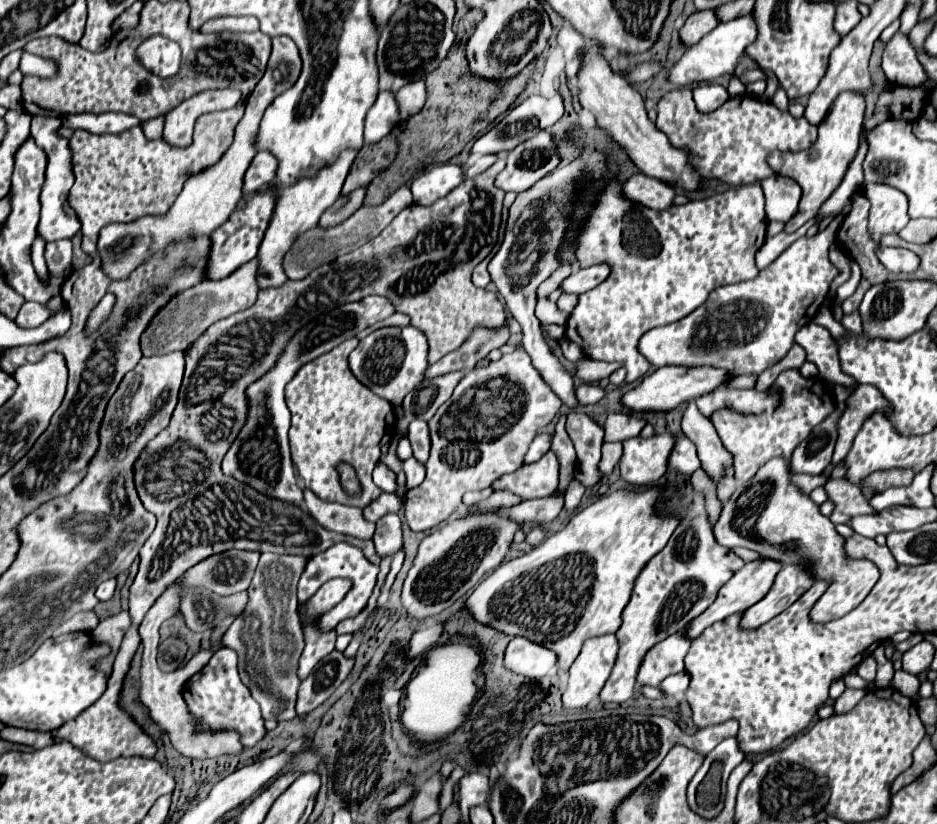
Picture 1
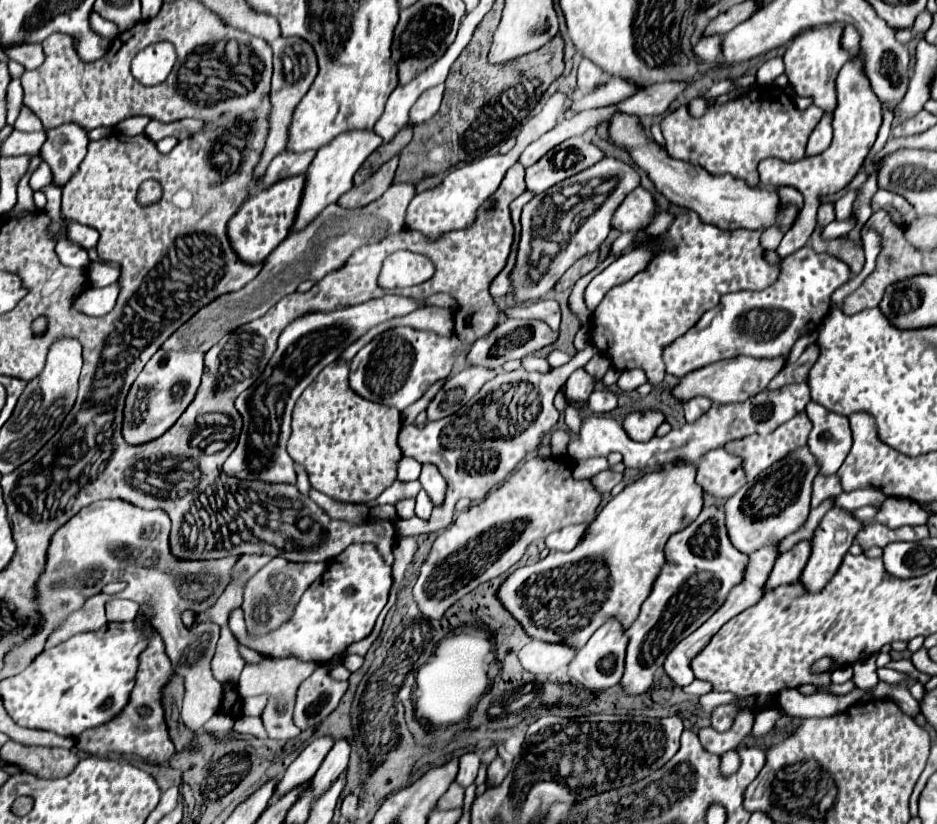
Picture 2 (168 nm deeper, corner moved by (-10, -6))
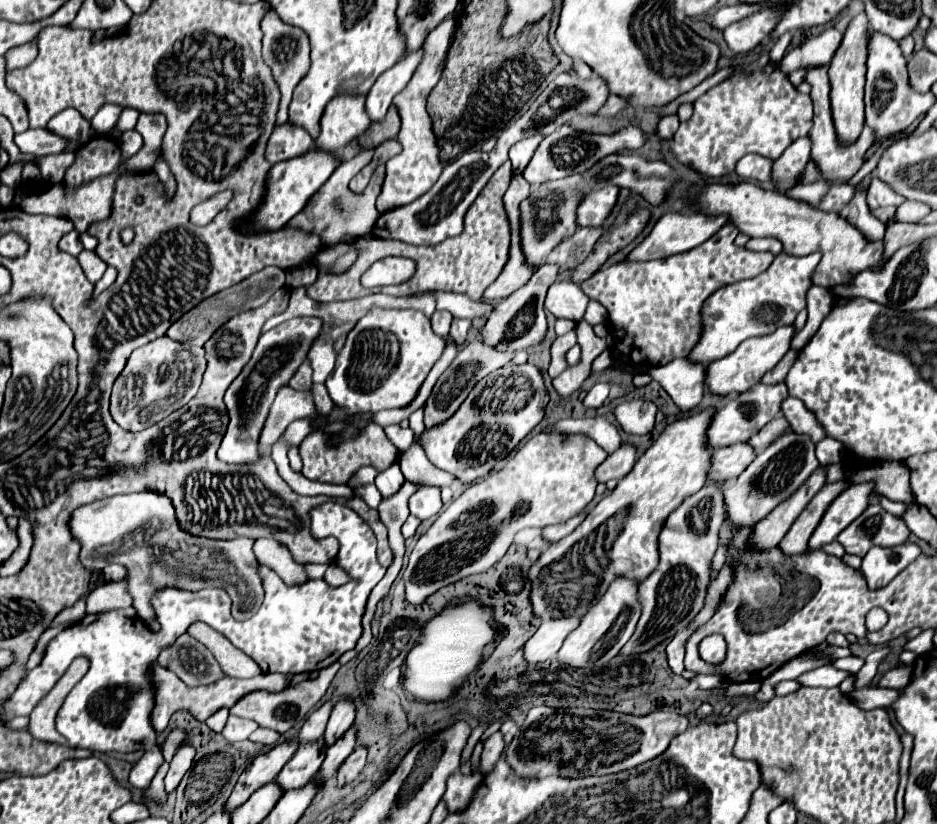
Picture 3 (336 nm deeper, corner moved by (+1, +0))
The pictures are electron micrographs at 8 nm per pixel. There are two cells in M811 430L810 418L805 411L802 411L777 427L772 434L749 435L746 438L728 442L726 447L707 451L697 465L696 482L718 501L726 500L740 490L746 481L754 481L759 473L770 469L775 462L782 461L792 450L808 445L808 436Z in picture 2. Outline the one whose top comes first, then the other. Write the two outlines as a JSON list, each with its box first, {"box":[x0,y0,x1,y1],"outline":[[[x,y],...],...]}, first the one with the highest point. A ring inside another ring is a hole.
[{"box":[725,411,812,481],"outline":[[[802,411],[793,416],[788,422],[777,427],[772,434],[765,436],[749,435],[746,438],[728,442],[725,450],[727,450],[729,454],[743,458],[743,469],[746,473],[746,481],[754,481],[759,473],[763,473],[763,470],[770,469],[771,465],[775,465],[775,462],[782,461],[792,450],[799,449],[800,446],[808,445],[808,436],[811,430],[812,424],[810,418],[805,411]]]},{"box":[696,447,746,501],"outline":[[[725,447],[707,451],[697,465],[696,482],[705,492],[723,501],[733,496],[746,483],[746,473],[743,469],[743,458],[729,454]]]}]

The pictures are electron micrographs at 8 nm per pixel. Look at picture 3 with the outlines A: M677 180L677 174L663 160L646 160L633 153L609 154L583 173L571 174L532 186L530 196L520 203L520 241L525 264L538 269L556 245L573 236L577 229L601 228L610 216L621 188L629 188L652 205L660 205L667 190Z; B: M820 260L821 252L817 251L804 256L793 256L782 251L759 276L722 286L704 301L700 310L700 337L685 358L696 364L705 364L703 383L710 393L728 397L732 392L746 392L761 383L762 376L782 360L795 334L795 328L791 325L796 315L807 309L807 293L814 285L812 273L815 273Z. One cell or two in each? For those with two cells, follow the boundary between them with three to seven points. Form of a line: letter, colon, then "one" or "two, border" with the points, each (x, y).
A: two, border (620, 189), (615, 184), (608, 184), (591, 190), (582, 199), (576, 211), (580, 227)
B: two, border (790, 326), (780, 326), (763, 336), (747, 337), (734, 351), (705, 365)

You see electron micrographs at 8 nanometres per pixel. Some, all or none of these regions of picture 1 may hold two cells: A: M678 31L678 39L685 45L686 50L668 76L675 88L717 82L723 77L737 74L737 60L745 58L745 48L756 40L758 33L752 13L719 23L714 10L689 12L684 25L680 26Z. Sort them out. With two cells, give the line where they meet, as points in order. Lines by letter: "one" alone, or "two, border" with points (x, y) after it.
A: two, border (719, 23), (697, 43), (686, 47)

